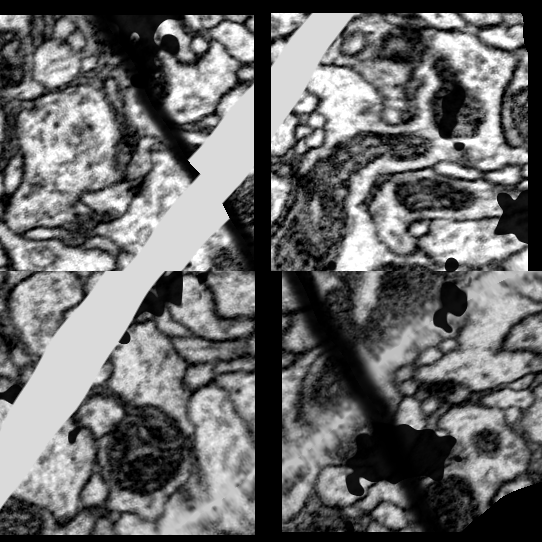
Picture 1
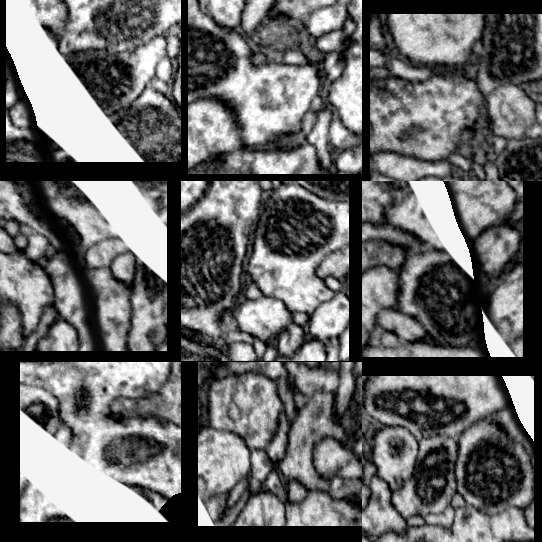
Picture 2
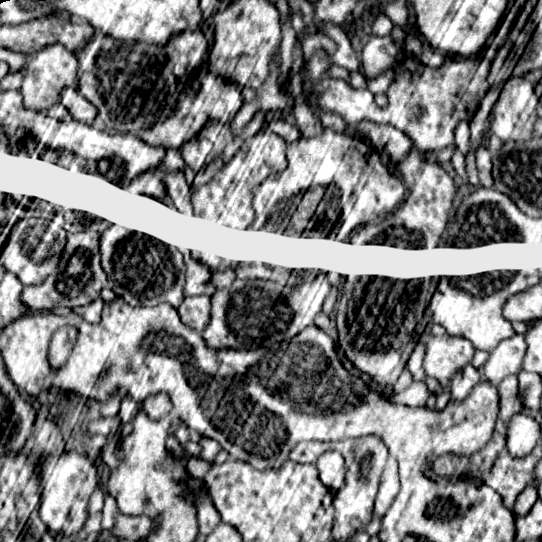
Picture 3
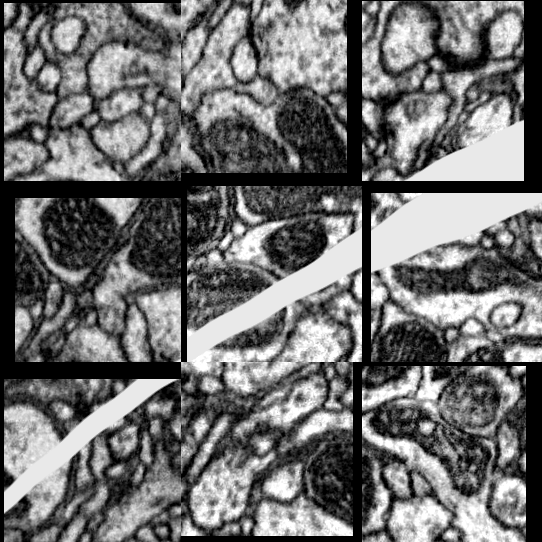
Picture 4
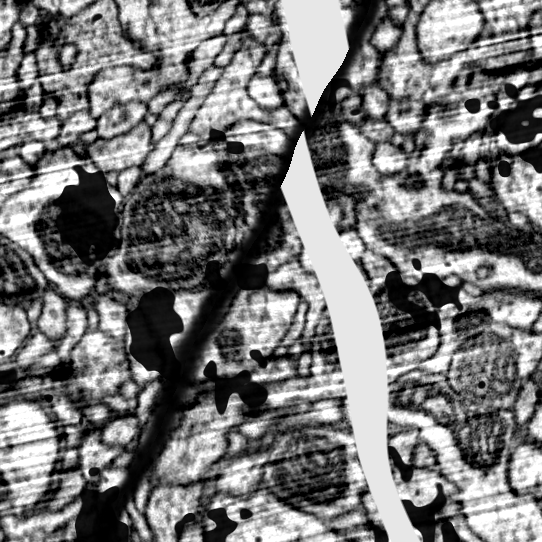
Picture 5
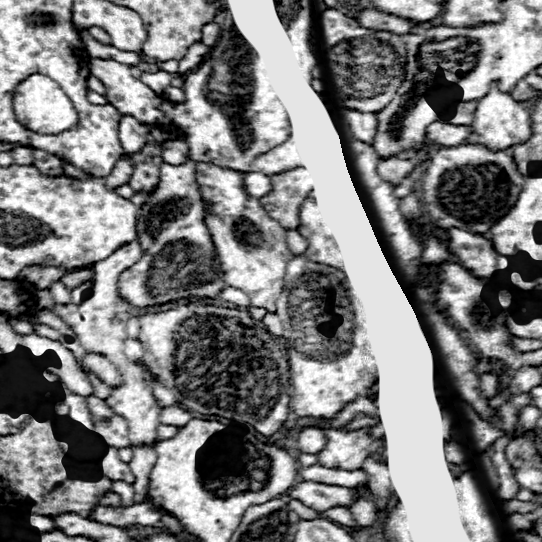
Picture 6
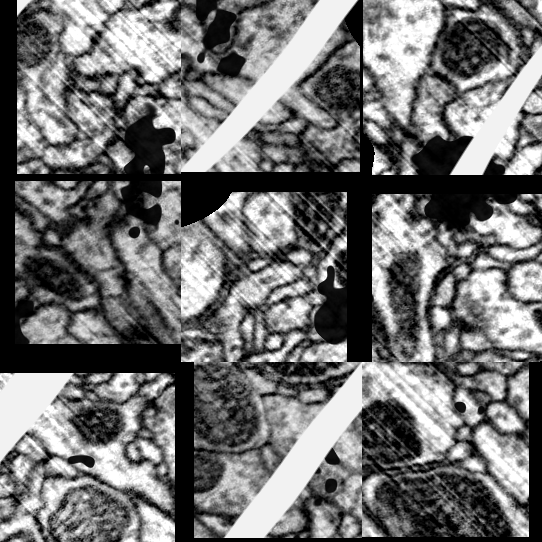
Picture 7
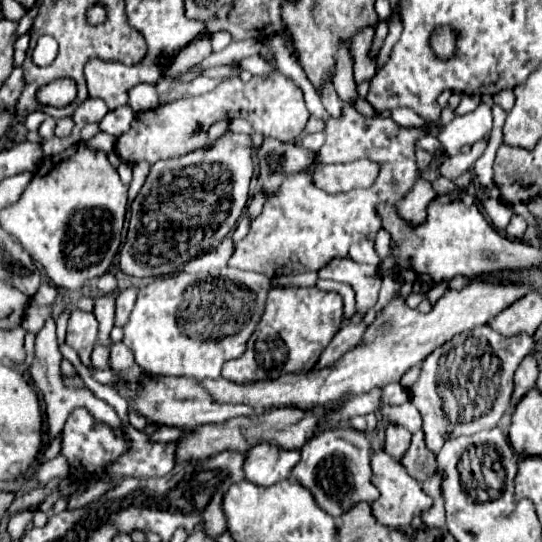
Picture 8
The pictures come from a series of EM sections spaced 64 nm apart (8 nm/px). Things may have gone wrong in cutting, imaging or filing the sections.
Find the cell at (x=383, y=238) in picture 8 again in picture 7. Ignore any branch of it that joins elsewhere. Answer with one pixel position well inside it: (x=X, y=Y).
(x=94, y=437)

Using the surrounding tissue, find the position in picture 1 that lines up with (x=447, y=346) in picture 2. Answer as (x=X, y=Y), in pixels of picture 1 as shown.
(x=193, y=461)

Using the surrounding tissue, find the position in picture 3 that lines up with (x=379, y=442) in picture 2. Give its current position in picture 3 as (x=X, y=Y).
(x=19, y=237)

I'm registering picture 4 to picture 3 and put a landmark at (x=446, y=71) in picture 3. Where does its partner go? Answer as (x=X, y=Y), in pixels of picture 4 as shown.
(x=50, y=397)

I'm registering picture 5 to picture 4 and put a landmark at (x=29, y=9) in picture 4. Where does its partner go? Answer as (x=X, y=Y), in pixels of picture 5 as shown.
(x=30, y=33)

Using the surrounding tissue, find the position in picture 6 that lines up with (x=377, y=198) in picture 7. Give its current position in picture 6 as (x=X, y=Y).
(x=228, y=160)

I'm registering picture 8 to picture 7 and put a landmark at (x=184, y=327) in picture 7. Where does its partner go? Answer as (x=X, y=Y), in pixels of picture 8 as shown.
(x=53, y=434)

